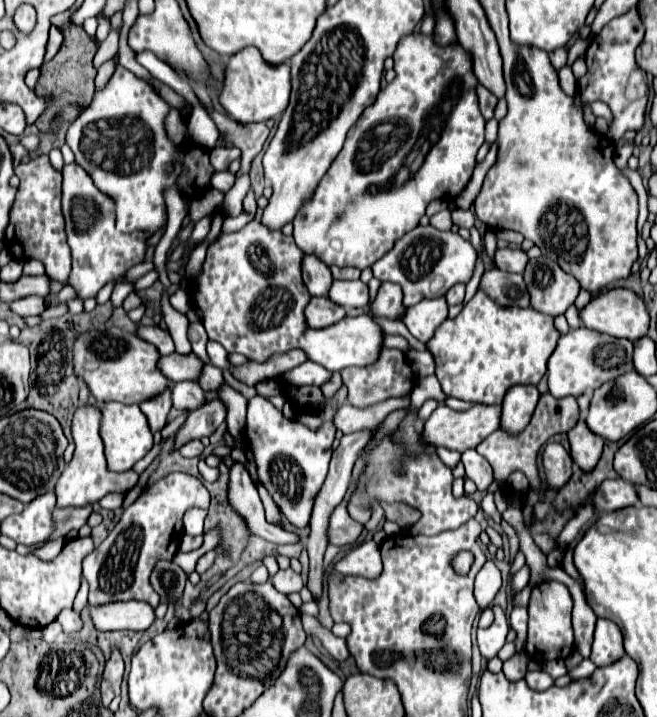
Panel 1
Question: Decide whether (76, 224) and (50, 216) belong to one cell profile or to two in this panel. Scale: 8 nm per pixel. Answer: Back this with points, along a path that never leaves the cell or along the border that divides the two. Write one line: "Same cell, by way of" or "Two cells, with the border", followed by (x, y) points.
Two cells, with the border (62, 171), (62, 213), (66, 222), (68, 245), (71, 247), (73, 257), (72, 270), (68, 284), (72, 288)

